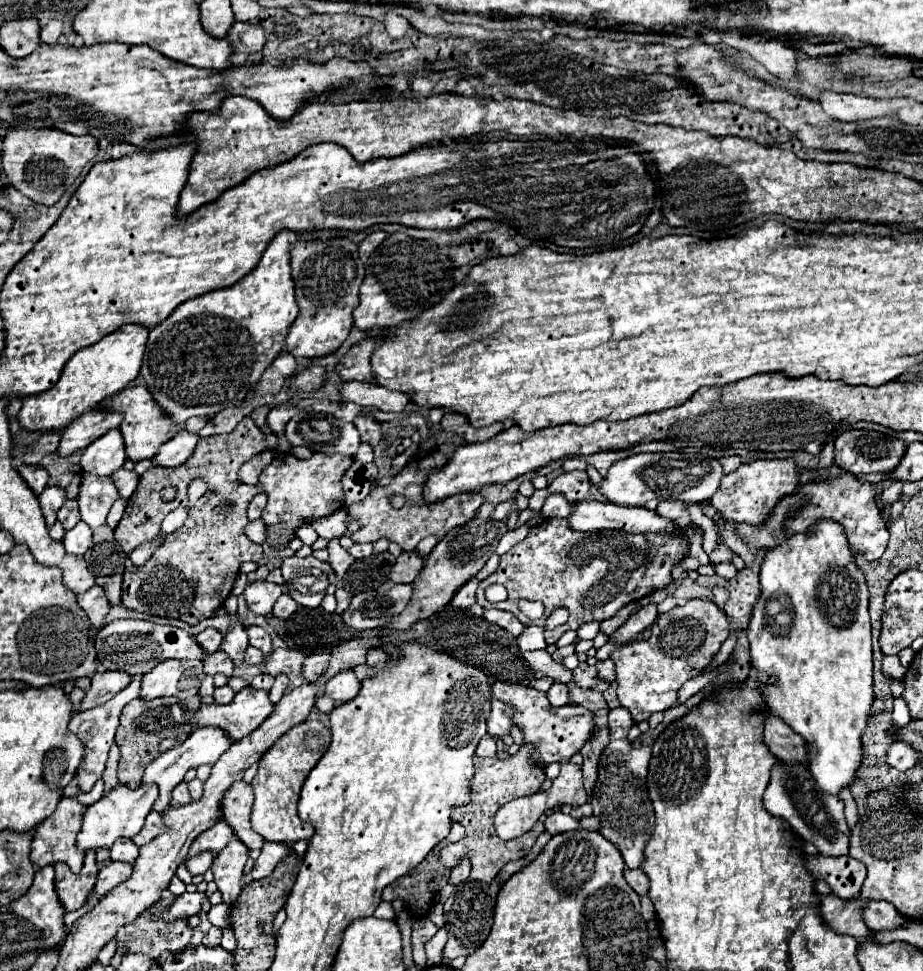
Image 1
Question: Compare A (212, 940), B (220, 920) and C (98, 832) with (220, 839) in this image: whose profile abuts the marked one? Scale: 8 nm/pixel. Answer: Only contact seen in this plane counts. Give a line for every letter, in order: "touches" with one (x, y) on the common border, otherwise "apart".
A: apart
B: apart
C: apart

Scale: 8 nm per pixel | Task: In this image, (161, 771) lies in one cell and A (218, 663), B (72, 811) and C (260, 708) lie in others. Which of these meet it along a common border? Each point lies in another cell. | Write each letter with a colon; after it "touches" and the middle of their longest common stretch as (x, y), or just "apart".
A: apart
B: apart
C: touches (219, 728)

